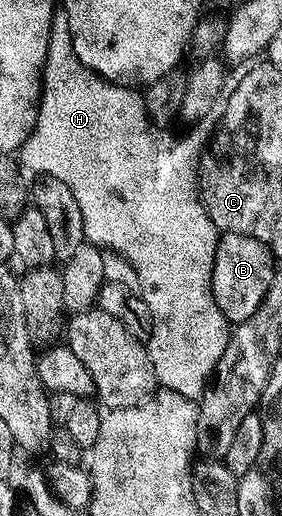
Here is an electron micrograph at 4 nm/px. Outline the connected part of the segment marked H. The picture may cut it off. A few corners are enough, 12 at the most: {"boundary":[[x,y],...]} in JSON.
{"boundary":[[51,26],[21,167],[72,190],[152,317],[155,381],[198,402],[232,326],[200,143]]}

